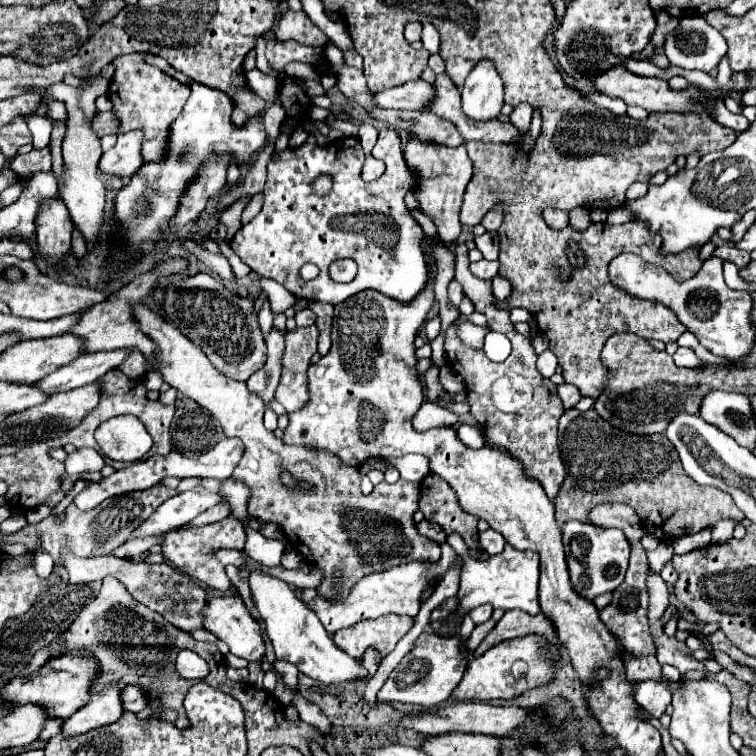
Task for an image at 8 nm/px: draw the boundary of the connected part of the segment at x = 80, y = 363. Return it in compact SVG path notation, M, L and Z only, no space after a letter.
M116 349L116 351L98 351L98 353L86 353L80 355L80 359L60 367L60 371L54 371L52 375L36 381L42 391L56 393L56 391L68 391L76 389L88 383L94 383L96 379L104 377L108 371L118 369L124 359L130 355L128 349Z

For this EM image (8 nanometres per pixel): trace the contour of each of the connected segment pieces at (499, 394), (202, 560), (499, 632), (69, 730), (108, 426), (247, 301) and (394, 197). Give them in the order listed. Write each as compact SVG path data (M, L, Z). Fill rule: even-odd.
M466 245L456 247L456 279L464 287L464 293L468 299L472 299L474 309L478 313L484 313L488 319L488 327L492 331L504 333L512 341L512 353L506 361L494 363L486 357L486 353L478 349L466 347L454 325L446 331L444 351L448 365L464 379L470 413L476 419L476 423L484 429L486 437L506 447L512 457L524 467L524 475L528 479L536 479L550 501L556 501L560 485L566 477L564 465L560 461L560 449L558 449L558 419L564 413L564 407L556 395L556 385L542 377L536 369L536 353L530 345L530 339L514 331L514 325L508 319L508 311L500 311L494 307L494 295L492 295L492 283L478 279L470 271L470 261L466 255Z
M226 517L226 519L222 519L218 523L212 523L212 525L206 525L206 527L178 529L178 531L168 533L168 541L162 543L162 553L164 553L166 561L172 563L174 567L178 567L182 573L200 579L208 587L214 587L214 589L222 589L224 591L224 589L230 587L230 579L224 573L224 565L220 565L210 555L210 551L220 549L220 547L242 551L244 549L244 543L246 543L246 531L244 531L242 523L238 519L234 519L234 517Z
M506 611L498 625L484 637L484 641L472 653L472 657L480 657L484 651L488 651L488 647L506 641L506 637L520 637L528 633L538 633L544 635L548 641L558 643L556 631L552 631L552 623L548 623L544 615L528 615L526 611Z
M108 685L92 695L92 703L84 705L62 725L62 735L82 735L88 729L96 729L114 723L124 715L122 689Z
M120 415L104 421L96 429L96 443L110 459L138 461L150 451L152 437L134 415Z
M206 273L196 277L172 277L166 281L164 311L168 319L196 345L204 347L212 365L230 379L248 381L266 361L266 343L258 327L258 315L254 313L254 299L230 289L224 281L218 281Z
M382 129L380 139L376 147L372 149L372 157L386 163L386 171L380 179L364 181L362 179L362 161L366 161L366 155L362 151L362 145L354 137L338 139L340 143L330 143L326 147L318 147L316 141L306 141L304 145L296 149L286 149L278 157L272 157L268 163L268 179L264 185L264 207L262 211L244 225L236 237L234 237L234 253L252 267L262 277L274 279L280 285L284 285L292 295L300 299L314 299L330 305L338 305L340 301L348 299L350 295L356 295L364 289L378 289L384 295L390 295L392 299L408 301L414 299L414 295L420 293L420 289L426 283L426 259L420 251L420 225L410 217L408 207L404 205L404 193L408 187L412 187L412 175L408 175L408 167L404 163L404 155L400 149L400 137L392 129ZM330 173L334 177L334 189L330 195L314 195L310 189L310 183L320 175ZM350 257L358 265L358 275L350 283L336 283L328 275L330 263L336 259ZM306 263L314 263L320 269L320 275L314 281L304 281L300 277L300 267Z

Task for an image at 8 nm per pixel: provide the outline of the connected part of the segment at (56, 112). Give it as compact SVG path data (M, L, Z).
M48 101L48 115L52 119L66 121L66 105L62 101Z

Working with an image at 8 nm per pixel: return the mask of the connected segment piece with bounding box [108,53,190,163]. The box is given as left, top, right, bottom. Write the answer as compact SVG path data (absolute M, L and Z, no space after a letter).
M128 53L120 55L112 61L116 73L108 87L108 97L114 103L114 115L120 119L120 131L142 129L144 143L142 143L142 157L144 163L160 159L164 155L164 139L168 135L168 123L176 119L188 99L188 85L178 83L170 75L162 73L158 67L148 65L145 59L148 53Z

